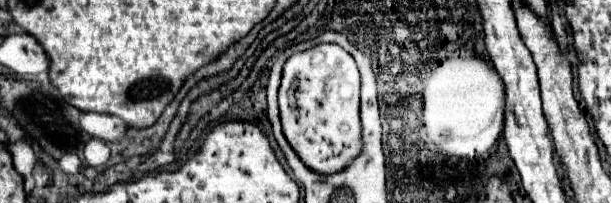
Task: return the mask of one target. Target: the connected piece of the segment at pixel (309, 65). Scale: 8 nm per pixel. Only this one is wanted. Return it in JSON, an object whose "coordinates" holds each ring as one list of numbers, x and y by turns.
{"coordinates":[[319,44,305,52,293,54,283,66,283,78,279,86,279,110,283,134,295,148,299,158,319,174,331,174,343,170,351,158,359,154,359,72,353,56,341,50,337,44]]}

